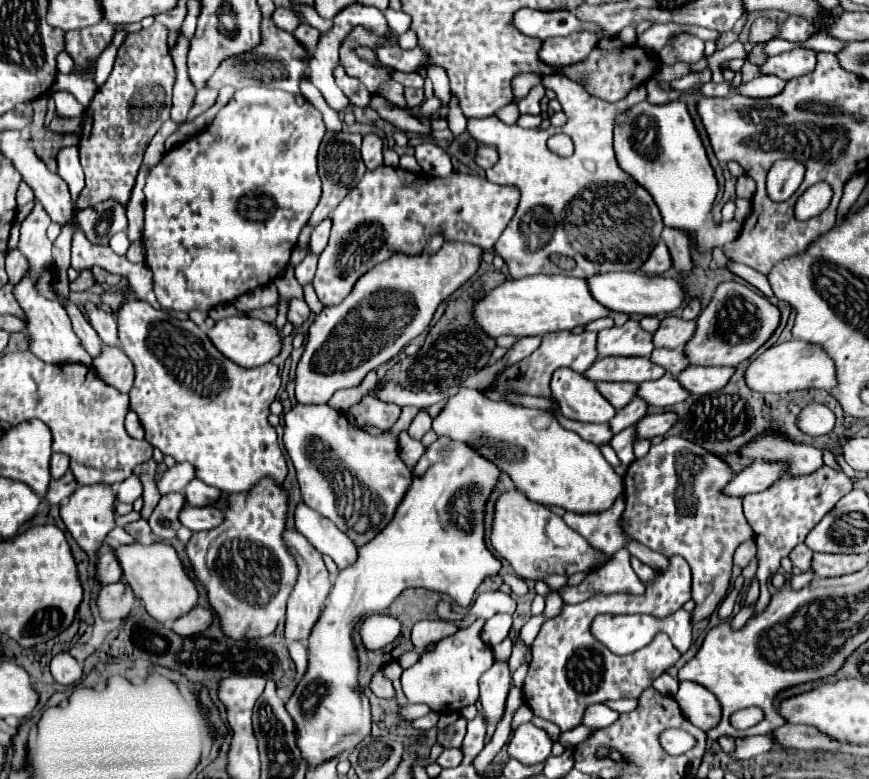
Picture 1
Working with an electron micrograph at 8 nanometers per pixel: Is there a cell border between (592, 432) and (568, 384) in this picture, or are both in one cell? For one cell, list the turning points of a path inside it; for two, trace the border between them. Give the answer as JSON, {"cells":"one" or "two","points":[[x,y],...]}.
{"cells":"two","points":[[555,404],[558,405],[561,414],[566,419],[576,420],[577,422],[583,422],[584,424],[608,423]]}

